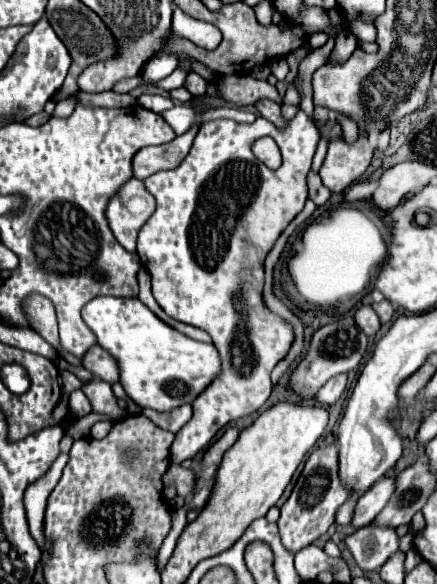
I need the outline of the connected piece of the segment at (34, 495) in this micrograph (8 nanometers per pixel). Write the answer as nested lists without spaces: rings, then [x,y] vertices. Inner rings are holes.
[[[60,454],[56,458],[56,462],[52,464],[52,468],[48,470],[48,474],[44,478],[40,478],[38,482],[30,484],[26,494],[24,494],[24,504],[26,504],[26,514],[28,514],[28,524],[30,524],[30,534],[36,540],[36,544],[40,548],[46,546],[46,536],[40,534],[42,524],[44,524],[44,510],[46,510],[46,500],[50,496],[50,492],[54,490],[56,482],[60,480],[60,474],[64,470],[68,462],[68,454]]]

